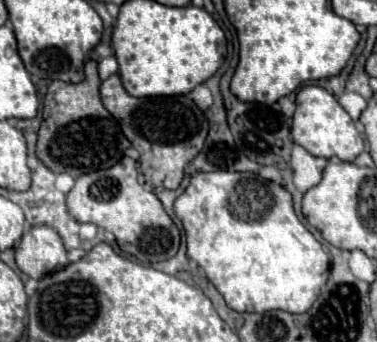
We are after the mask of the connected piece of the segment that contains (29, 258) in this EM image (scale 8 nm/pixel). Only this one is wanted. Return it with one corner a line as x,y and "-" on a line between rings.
38,225
24,233
16,249
16,263
28,277
42,279
48,273
64,269
70,261
60,235
48,225

